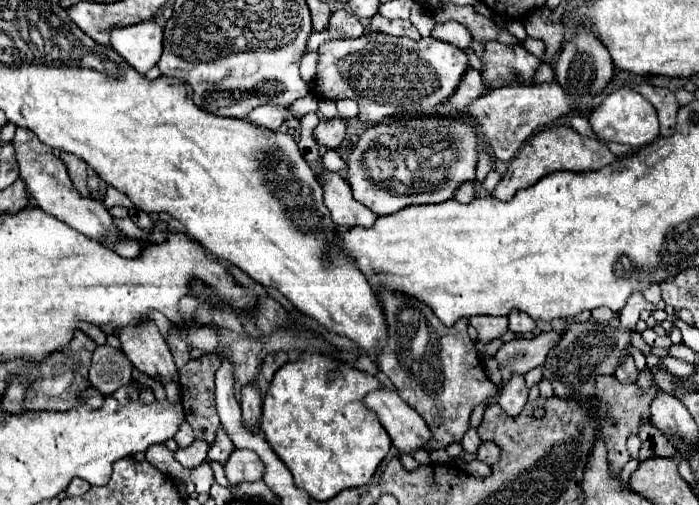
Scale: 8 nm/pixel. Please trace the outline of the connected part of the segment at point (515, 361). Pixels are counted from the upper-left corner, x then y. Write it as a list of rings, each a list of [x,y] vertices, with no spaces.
[[[551,330],[551,332],[541,332],[539,336],[527,340],[527,338],[519,338],[519,340],[511,340],[507,344],[503,344],[499,348],[499,354],[495,354],[495,358],[499,358],[499,370],[503,376],[503,382],[497,386],[497,394],[491,396],[485,404],[497,402],[501,386],[505,386],[505,382],[513,376],[513,374],[525,374],[531,368],[537,368],[543,364],[547,352],[559,342],[561,332]]]

